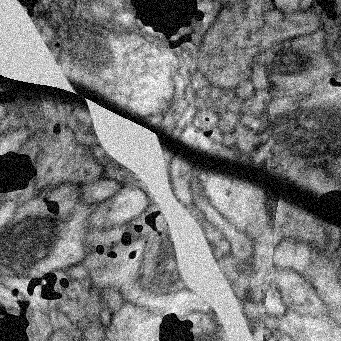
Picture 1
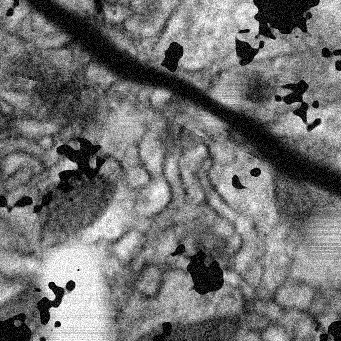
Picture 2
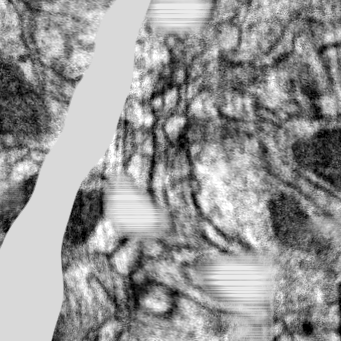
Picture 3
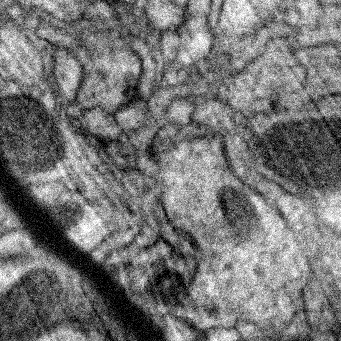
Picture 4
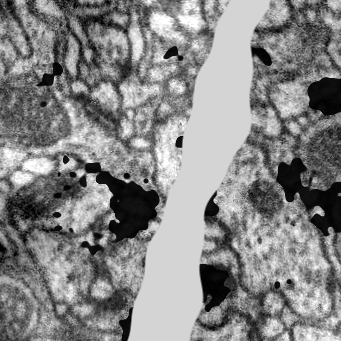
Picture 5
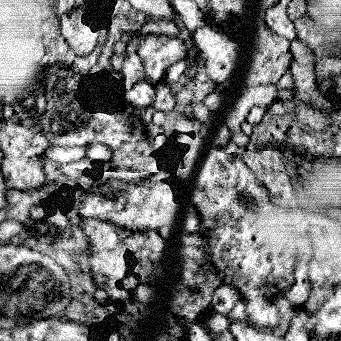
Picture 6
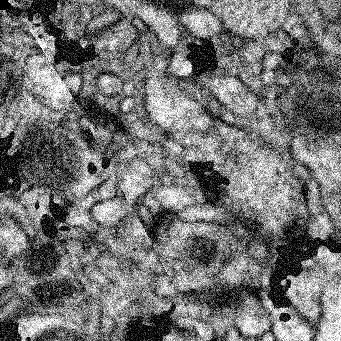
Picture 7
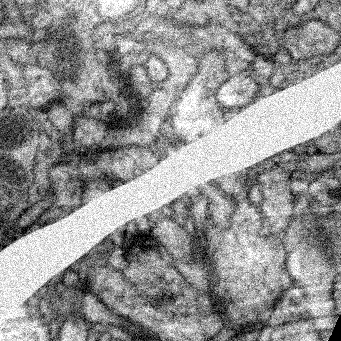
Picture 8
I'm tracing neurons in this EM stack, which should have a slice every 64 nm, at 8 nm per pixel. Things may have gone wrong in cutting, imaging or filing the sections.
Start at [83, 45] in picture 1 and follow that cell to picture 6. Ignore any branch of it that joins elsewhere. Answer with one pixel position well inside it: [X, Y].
[156, 53]

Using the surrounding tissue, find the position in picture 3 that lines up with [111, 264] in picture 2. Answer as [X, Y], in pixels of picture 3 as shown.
[111, 279]

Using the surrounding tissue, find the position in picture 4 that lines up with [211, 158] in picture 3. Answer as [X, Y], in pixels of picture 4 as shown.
[180, 164]

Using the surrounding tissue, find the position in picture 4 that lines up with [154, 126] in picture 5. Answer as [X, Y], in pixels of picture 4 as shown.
[151, 148]

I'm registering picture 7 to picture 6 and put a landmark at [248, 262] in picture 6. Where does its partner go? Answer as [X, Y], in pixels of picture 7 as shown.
[262, 215]

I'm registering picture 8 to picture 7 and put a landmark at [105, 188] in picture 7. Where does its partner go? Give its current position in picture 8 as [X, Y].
[98, 107]

